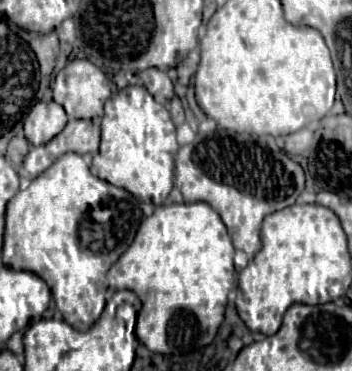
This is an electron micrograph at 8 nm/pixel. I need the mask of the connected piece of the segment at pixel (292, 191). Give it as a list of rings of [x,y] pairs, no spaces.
[[[217,129],[177,151],[175,187],[183,193],[185,203],[209,203],[221,215],[235,249],[255,255],[261,249],[259,227],[263,217],[297,201],[305,189],[305,173],[301,165],[293,163],[281,149],[271,149],[261,139],[257,145],[249,135]]]

